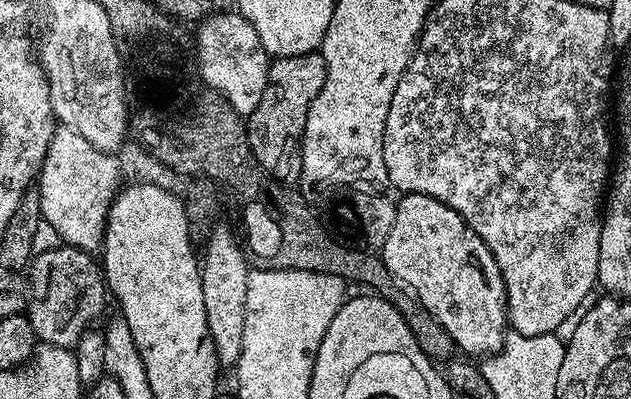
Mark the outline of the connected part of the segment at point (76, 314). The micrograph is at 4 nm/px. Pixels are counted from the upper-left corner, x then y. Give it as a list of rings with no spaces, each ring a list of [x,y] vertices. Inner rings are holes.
[[[65,244],[33,257],[26,274],[30,282],[26,315],[41,343],[73,347],[101,316],[108,303],[108,291],[101,265],[92,260],[95,259],[90,258],[89,253]]]

